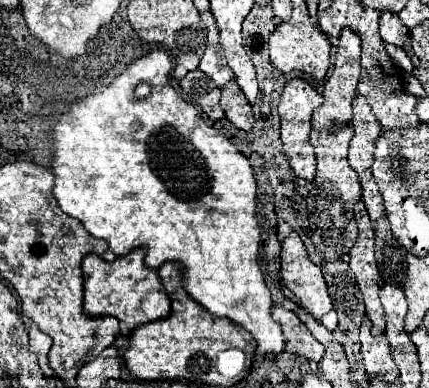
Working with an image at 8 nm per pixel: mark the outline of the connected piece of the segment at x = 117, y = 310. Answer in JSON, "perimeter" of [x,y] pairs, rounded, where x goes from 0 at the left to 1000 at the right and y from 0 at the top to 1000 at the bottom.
{"perimeter":[[[317,639],[294,660],[247,675],[224,655],[205,655],[191,675],[196,696],[196,804],[205,814],[266,814],[298,845],[322,845],[354,825],[396,814],[396,768],[359,691],[336,680],[340,644]]]}

